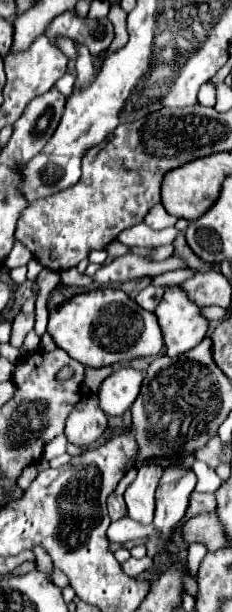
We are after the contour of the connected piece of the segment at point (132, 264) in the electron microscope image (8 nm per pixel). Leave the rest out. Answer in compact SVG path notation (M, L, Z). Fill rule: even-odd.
M127 254L123 258L115 258L111 264L105 264L93 278L99 286L113 282L129 282L141 276L157 276L175 268L183 268L185 262L181 258L167 258L163 262L153 262L135 254Z

